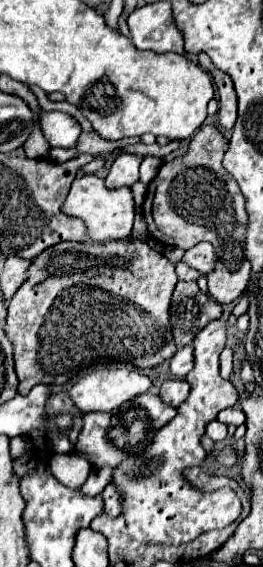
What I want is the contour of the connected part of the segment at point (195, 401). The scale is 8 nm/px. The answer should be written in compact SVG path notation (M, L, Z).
M211 320L191 342L195 366L185 376L191 386L189 398L177 408L177 416L161 428L157 440L141 456L131 456L113 472L113 482L123 490L123 512L129 534L145 544L185 544L201 532L225 528L241 514L241 502L231 488L221 488L211 494L201 494L191 488L181 476L183 468L199 466L205 450L199 444L205 426L225 408L237 404L237 390L231 382L219 376L219 354L225 348L227 328L223 320Z

